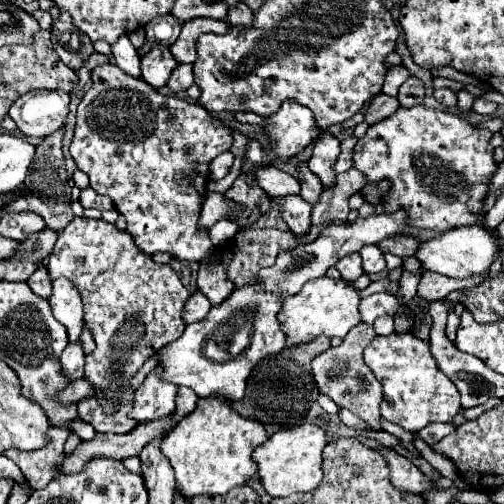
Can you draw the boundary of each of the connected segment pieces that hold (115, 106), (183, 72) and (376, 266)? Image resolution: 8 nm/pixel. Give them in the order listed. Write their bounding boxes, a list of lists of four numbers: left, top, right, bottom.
[[71,62,235,262],[167,64,193,92],[361,246,385,274]]

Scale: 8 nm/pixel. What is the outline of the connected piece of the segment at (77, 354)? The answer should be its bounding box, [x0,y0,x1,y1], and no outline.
[61,342,85,380]

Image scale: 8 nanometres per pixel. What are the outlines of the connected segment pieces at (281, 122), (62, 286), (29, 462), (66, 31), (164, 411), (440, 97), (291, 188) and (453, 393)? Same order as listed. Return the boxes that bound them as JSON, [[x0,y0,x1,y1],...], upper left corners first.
[[267,100,317,164],[49,278,83,342],[11,426,69,490],[51,12,95,70],[129,366,179,422],[435,88,457,108],[247,166,299,198],[365,332,461,432]]

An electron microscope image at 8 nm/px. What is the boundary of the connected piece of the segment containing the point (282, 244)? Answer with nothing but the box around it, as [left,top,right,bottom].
[227,228,295,286]

